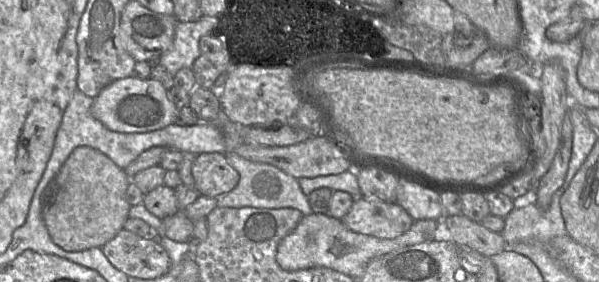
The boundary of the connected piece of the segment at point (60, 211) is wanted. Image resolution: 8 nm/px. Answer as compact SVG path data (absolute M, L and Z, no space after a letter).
M86 146L75 148L42 193L42 218L53 243L69 252L102 248L130 218L126 195L130 182L125 170L100 151Z

